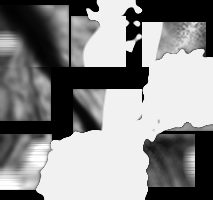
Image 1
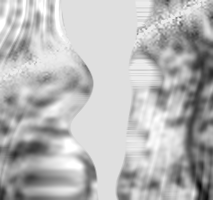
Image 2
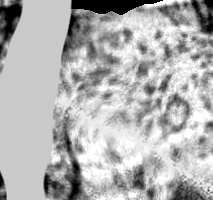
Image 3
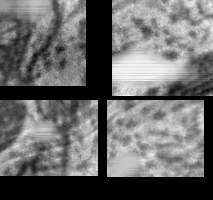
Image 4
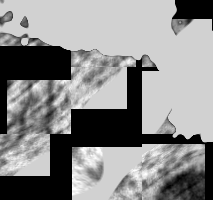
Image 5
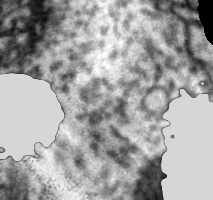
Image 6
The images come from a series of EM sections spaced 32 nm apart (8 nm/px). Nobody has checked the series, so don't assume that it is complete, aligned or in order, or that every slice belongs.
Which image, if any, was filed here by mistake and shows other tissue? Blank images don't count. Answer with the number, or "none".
none

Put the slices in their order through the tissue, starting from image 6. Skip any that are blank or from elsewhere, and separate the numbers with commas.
6, 4, 5, 3, 1, 2

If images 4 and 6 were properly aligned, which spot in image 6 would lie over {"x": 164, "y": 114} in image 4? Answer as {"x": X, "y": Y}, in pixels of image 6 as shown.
{"x": 119, "y": 31}

